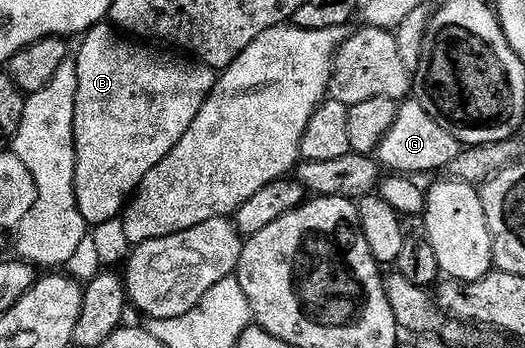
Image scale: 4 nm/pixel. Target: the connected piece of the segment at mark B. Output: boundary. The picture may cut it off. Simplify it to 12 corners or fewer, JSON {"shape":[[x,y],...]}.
{"shape":[[84,32],[74,189],[90,225],[123,212],[218,78]]}

